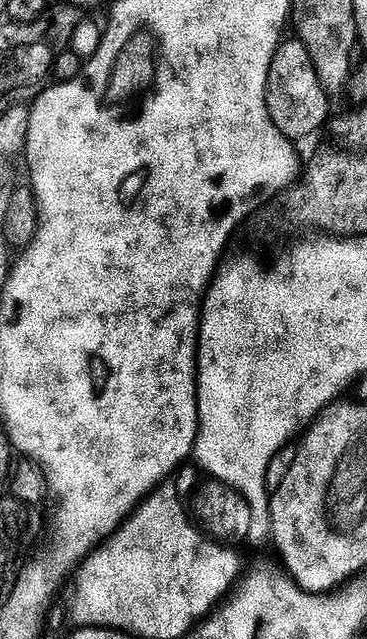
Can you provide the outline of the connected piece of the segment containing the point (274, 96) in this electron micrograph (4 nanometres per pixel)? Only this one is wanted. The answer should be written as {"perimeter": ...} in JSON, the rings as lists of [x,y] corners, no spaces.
{"perimeter":[[[284,41],[272,56],[263,90],[267,118],[287,140],[309,137],[314,130],[319,130],[322,126],[324,129],[329,118],[326,92],[322,90],[307,49],[301,41],[292,41]]]}

